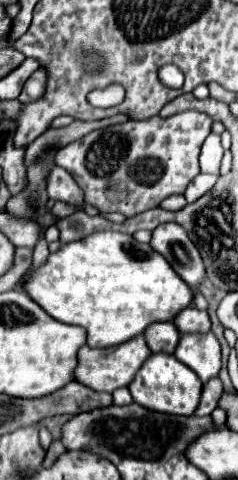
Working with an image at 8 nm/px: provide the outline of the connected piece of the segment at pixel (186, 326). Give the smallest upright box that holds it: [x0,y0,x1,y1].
[172,305,210,333]

